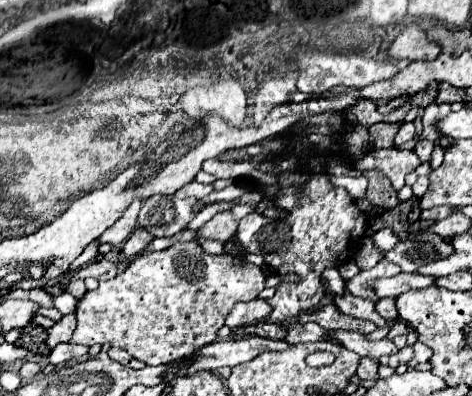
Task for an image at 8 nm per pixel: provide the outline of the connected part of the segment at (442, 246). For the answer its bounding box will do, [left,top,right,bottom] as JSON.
[417,231,455,259]

